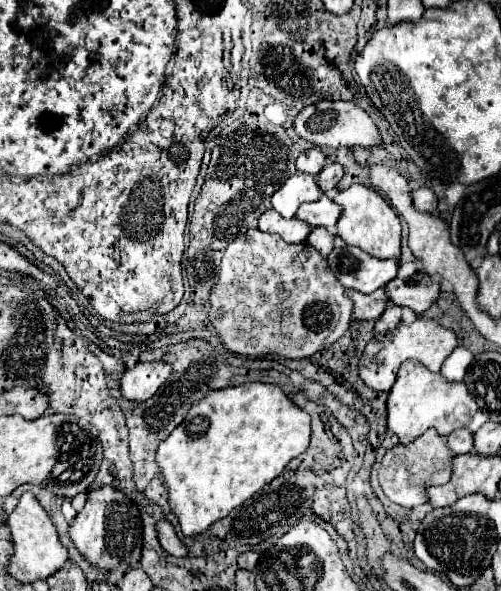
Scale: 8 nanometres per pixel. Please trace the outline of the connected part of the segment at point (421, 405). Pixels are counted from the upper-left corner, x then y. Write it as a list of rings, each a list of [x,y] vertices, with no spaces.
[[[406,361],[402,363],[396,383],[388,393],[386,409],[388,431],[392,431],[402,445],[406,445],[430,427],[434,427],[440,437],[448,437],[452,431],[468,427],[472,415],[478,411],[478,405],[464,383],[450,383],[442,375],[430,373],[422,363]]]

